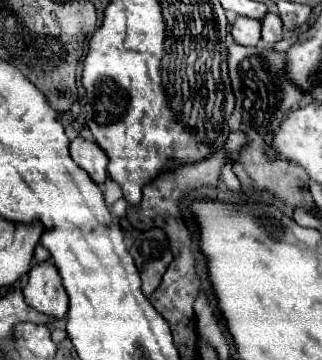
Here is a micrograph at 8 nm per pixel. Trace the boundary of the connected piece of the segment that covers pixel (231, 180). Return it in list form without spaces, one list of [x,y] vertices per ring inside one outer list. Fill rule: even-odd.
[[[227,163],[223,167],[223,169],[221,171],[220,179],[221,179],[220,181],[223,181],[226,184],[229,191],[232,191],[235,193],[241,192],[240,181],[234,174],[234,172],[232,170],[232,165],[230,163]]]

